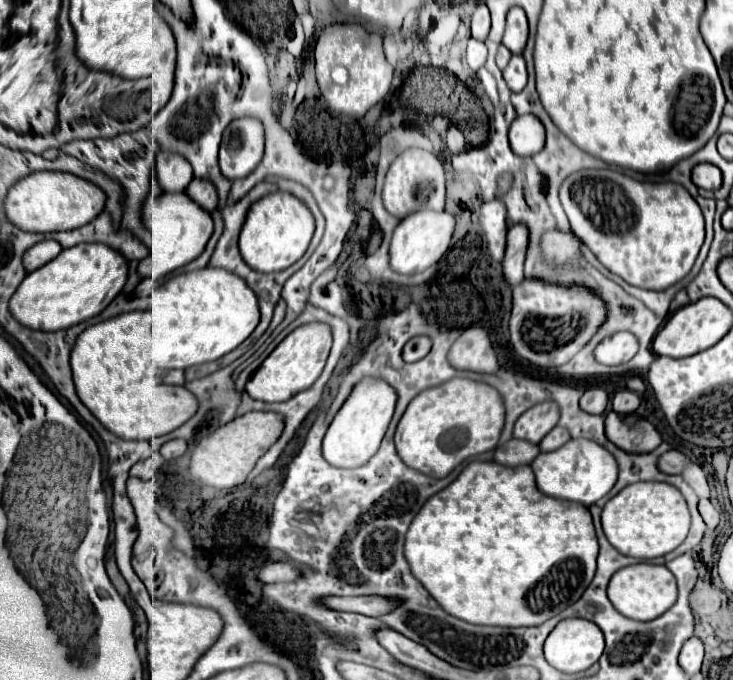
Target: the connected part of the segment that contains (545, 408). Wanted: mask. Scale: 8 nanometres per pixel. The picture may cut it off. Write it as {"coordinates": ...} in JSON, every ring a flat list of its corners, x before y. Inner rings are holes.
{"coordinates":[[553,402,537,404,519,416,513,428,513,438,539,444,541,438,545,438,549,430,555,428,557,420,559,420,559,412]]}

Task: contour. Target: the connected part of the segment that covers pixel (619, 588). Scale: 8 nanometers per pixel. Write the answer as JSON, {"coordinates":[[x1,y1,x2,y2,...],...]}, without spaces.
{"coordinates":[[633,564,613,574,607,588,607,596,611,604,617,608,617,612,621,612,623,616,631,620,655,620,675,604,677,584,675,584,675,576,665,566]]}

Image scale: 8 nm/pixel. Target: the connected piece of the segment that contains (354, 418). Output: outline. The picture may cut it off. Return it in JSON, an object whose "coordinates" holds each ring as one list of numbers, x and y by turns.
{"coordinates":[[361,380,333,418,323,438,323,458,329,460,329,464,335,468,363,466,379,450,379,444,395,410,395,400,397,394,383,380]]}

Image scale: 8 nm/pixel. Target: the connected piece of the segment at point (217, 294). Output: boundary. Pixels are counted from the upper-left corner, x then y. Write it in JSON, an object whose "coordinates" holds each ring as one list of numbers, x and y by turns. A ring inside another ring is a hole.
{"coordinates":[[201,268,173,276,149,296,149,354,157,368,191,368,219,360,235,350,259,322,257,296,231,272]]}

